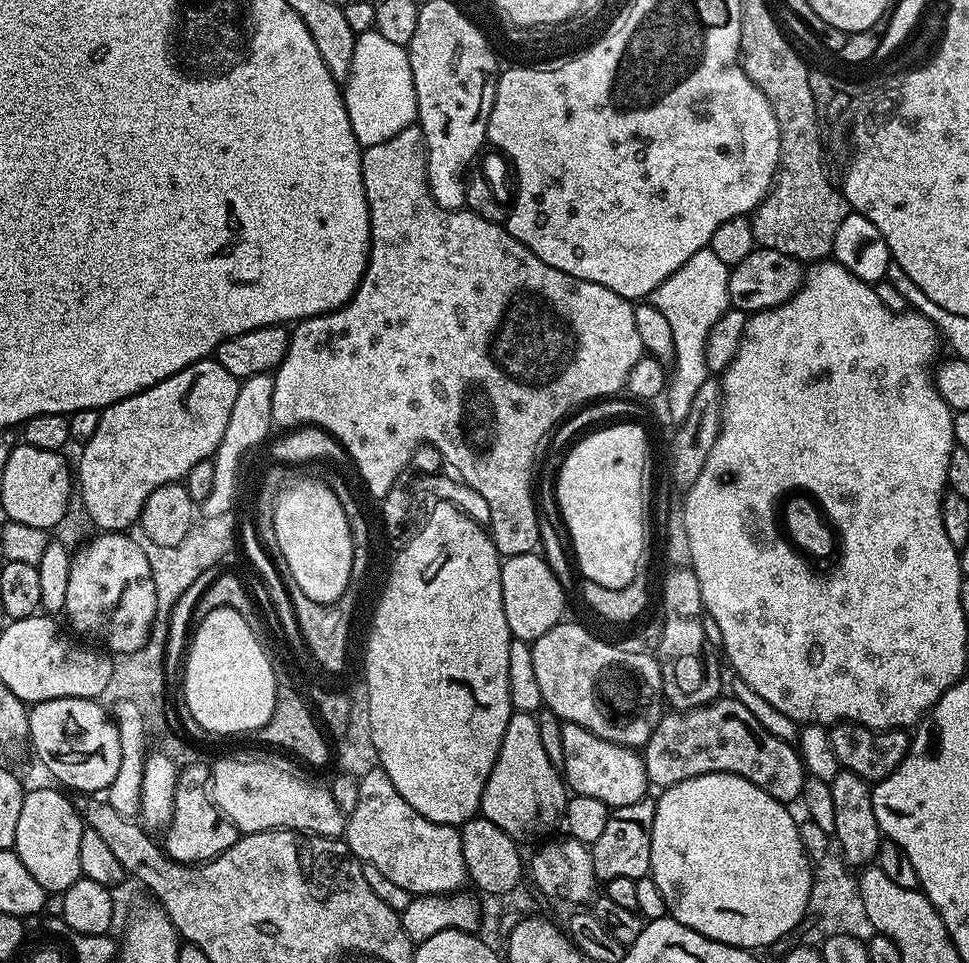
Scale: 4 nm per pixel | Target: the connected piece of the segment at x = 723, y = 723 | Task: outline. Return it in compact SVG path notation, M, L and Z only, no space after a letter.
M714 699L701 708L672 710L660 717L654 734L650 734L642 749L649 785L657 784L657 789L663 790L698 774L729 772L754 782L770 798L778 798L786 805L801 799L806 769L799 751L762 726L742 702L724 699Z

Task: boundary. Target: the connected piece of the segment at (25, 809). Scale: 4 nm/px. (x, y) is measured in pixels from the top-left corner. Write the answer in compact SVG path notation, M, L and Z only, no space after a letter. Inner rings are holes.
M59 787L36 788L25 791L22 802L22 814L18 814L18 834L16 835L15 851L18 858L22 858L22 866L30 870L30 875L38 881L47 893L64 893L67 888L74 886L74 882L81 879L80 863L78 862L78 850L82 846L82 834L85 830L85 823L78 811L77 805L71 804L65 793Z

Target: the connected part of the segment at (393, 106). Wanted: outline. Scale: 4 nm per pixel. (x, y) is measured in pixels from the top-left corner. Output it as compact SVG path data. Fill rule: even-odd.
M373 30L357 35L350 74L343 81L342 91L354 138L364 148L386 142L386 138L394 138L394 134L417 123L414 74L410 74L408 49L382 38L380 32Z

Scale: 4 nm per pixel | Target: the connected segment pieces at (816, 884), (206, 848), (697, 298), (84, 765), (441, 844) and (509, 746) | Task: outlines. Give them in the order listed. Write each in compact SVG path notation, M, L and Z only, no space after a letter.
M838 850L826 853L816 860L813 867L811 901L808 903L809 913L814 918L813 936L818 940L829 936L846 934L868 941L876 934L873 923L867 917L866 908L862 903L859 885L854 876L849 874L850 868L844 861L844 855Z
M188 766L179 773L176 781L176 793L174 794L174 814L163 833L162 847L168 853L169 860L177 860L180 864L203 864L205 860L212 860L218 854L222 854L238 838L236 827L232 825L222 813L216 809L216 804L212 800L209 792L210 772L207 767Z
M711 247L703 248L686 261L686 266L674 270L674 274L670 274L670 278L666 278L666 282L662 282L662 286L658 286L658 290L654 290L651 294L650 302L666 317L666 323L670 326L674 337L674 359L670 364L666 389L668 412L673 416L673 421L682 421L686 418L686 414L690 414L690 405L694 402L694 394L698 394L702 382L710 379L710 373L706 366L706 338L710 338L710 330L714 330L714 322L718 322L718 318L722 318L722 314L730 307L728 298L729 271L730 265L722 262L722 258L718 258L718 254L714 254Z
M52 699L35 704L29 711L31 751L36 751L41 762L48 767L57 785L65 789L73 788L84 794L100 794L114 781L119 764L119 727L107 716L106 708L96 700L88 699Z
M383 768L370 770L358 780L358 806L347 813L342 837L352 855L374 866L414 898L442 896L461 891L468 880L462 858L459 827L422 818L390 782Z
M513 711L510 722L506 722L506 734L502 734L502 746L498 750L494 770L490 770L490 778L486 778L480 799L479 815L494 822L498 830L506 830L506 834L510 834L510 838L517 842L536 840L539 836L546 835L555 824L559 825L570 795L557 765L555 768L548 757L548 748L544 745L544 736L540 733L540 724L536 719L531 712Z

